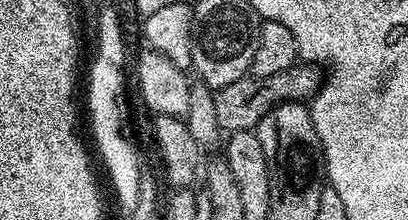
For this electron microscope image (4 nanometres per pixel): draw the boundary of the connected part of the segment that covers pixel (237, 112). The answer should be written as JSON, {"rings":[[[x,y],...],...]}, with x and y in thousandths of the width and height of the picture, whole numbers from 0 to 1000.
{"rings":[[[728,291],[696,327],[647,355],[620,355],[613,336],[598,341],[583,364],[574,364],[571,377],[549,386],[522,432],[525,509],[532,514],[539,586],[559,609],[574,595],[620,595],[625,573],[640,555],[642,527],[679,473],[745,464],[762,450],[784,405],[787,368],[787,314],[770,291]]]}

